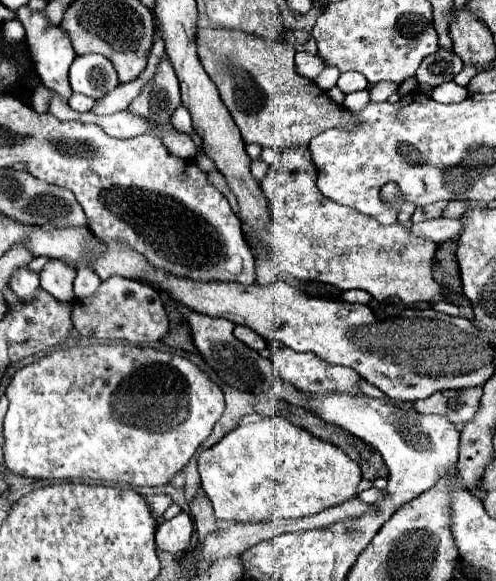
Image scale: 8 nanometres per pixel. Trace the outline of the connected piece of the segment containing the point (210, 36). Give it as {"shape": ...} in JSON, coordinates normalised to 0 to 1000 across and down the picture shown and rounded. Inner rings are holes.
{"shape":[[[397,48],[397,96],[442,151],[446,172],[466,193],[486,234],[498,248],[514,244],[546,255],[587,255],[623,248],[659,220],[720,220],[724,207],[675,179],[635,141],[595,124],[595,83],[583,76],[550,76],[474,52]]]}

